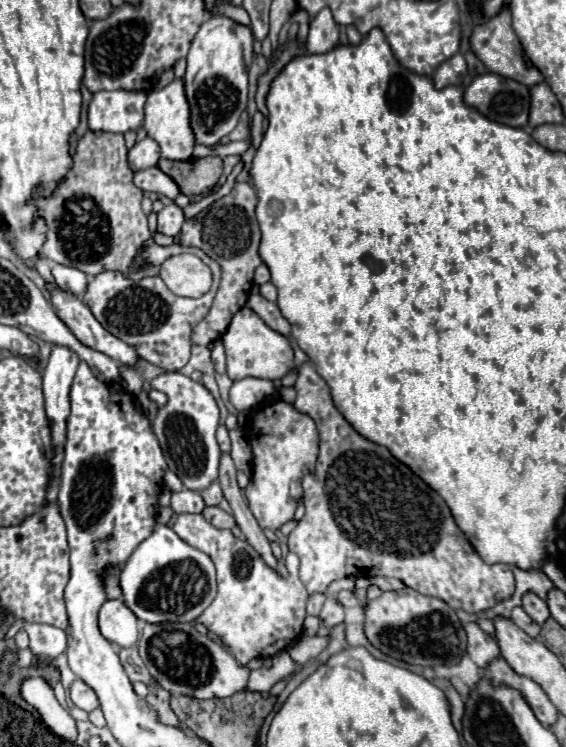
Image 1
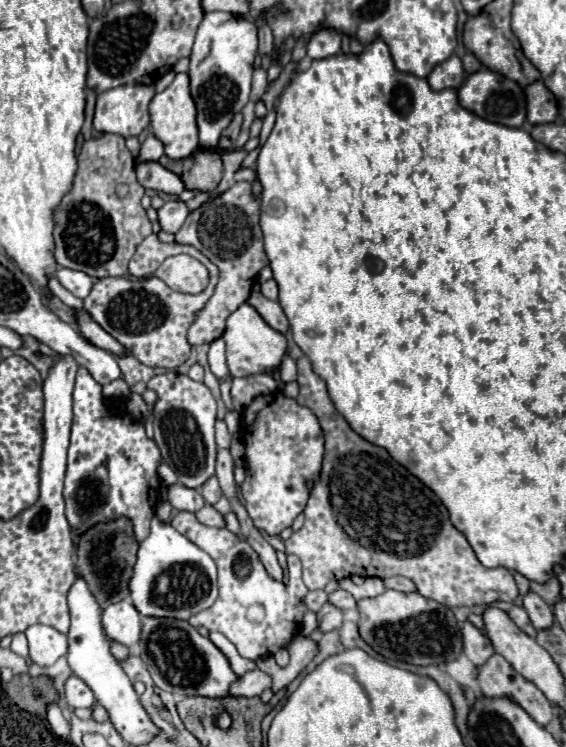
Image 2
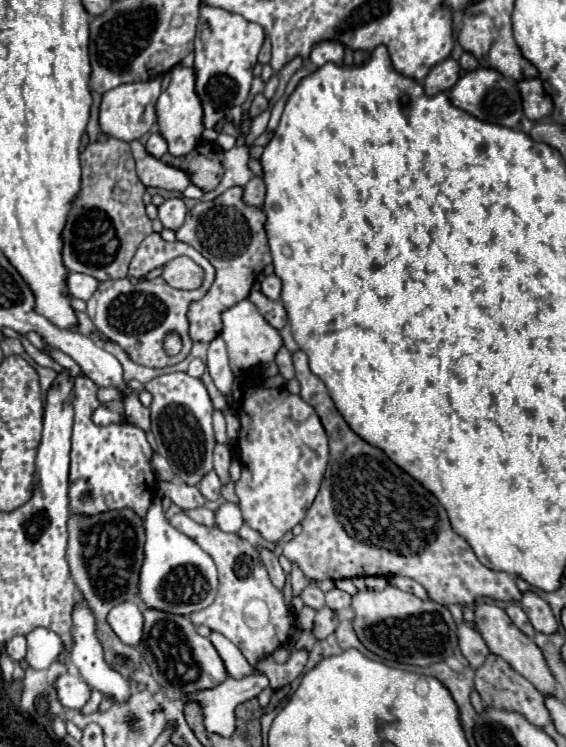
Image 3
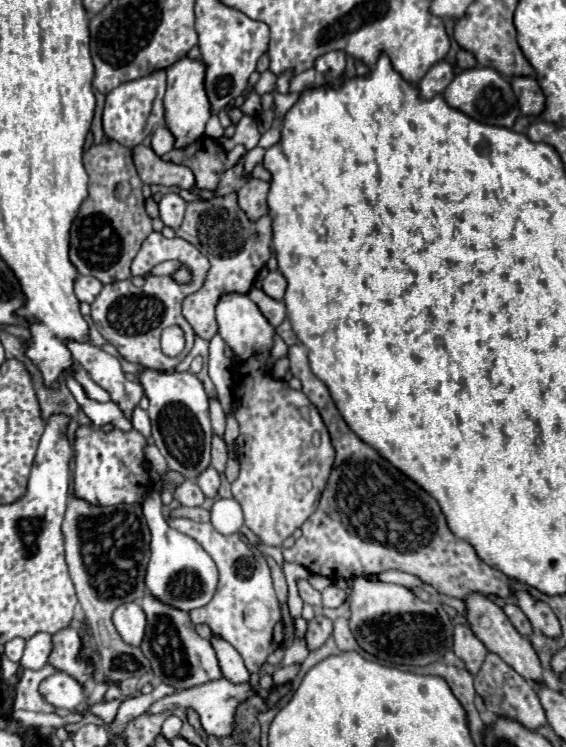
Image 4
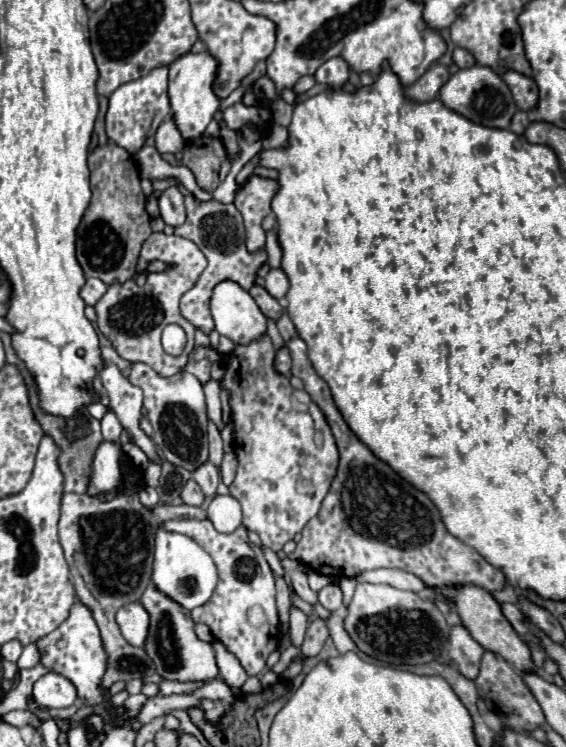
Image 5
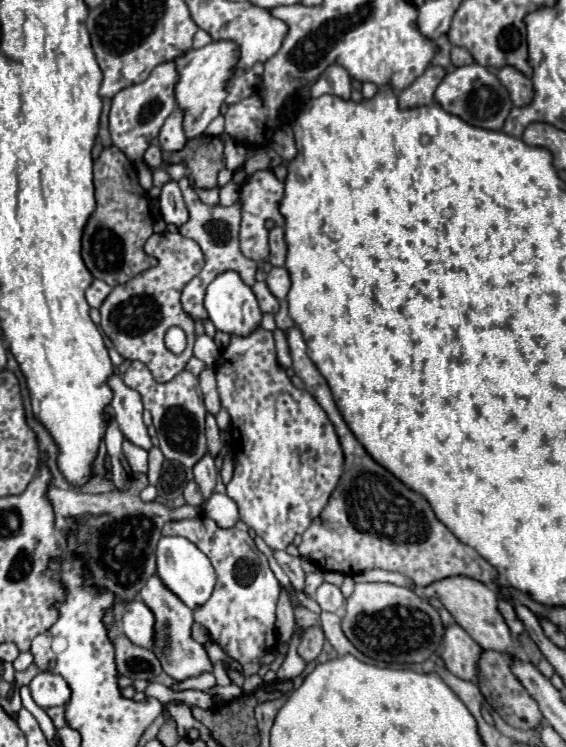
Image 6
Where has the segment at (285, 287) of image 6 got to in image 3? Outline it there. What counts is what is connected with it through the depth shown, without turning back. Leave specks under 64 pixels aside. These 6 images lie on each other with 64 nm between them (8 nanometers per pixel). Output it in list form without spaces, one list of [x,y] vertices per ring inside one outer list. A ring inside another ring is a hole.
[[[270,274],[262,280],[262,292],[270,298],[270,300],[278,300],[280,298],[280,290],[282,290],[282,282],[278,276]]]

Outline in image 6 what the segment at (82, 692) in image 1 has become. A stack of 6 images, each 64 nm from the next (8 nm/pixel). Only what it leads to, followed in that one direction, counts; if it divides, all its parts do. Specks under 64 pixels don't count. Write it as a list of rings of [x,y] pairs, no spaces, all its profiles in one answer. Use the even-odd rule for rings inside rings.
[[[40,672],[32,682],[30,682],[30,692],[32,698],[38,706],[50,708],[50,706],[64,706],[70,702],[70,686],[66,680],[58,674],[50,672]]]

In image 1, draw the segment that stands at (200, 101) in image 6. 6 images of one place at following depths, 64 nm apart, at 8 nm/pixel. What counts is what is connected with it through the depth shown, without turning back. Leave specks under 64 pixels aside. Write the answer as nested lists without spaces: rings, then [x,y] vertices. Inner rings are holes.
[[[174,80],[166,88],[148,92],[148,100],[144,104],[144,128],[146,128],[146,134],[158,142],[162,158],[188,160],[192,156],[194,136],[190,130],[188,100],[184,96],[184,82],[182,80]]]

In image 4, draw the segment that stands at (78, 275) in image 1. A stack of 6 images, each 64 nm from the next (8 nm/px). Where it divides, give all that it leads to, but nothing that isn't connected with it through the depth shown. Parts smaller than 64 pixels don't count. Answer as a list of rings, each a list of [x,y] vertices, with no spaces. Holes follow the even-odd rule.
[[[78,276],[74,280],[74,294],[76,294],[76,298],[80,302],[88,302],[90,304],[98,296],[100,288],[102,288],[102,284],[94,276]]]

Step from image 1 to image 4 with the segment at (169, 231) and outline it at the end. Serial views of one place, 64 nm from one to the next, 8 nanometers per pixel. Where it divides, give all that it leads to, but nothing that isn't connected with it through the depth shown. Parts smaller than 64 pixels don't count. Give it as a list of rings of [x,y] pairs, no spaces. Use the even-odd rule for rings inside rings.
[[[166,194],[160,200],[160,218],[164,222],[164,226],[170,228],[180,228],[182,220],[184,220],[184,210],[186,210],[186,202],[178,196],[178,194]]]

